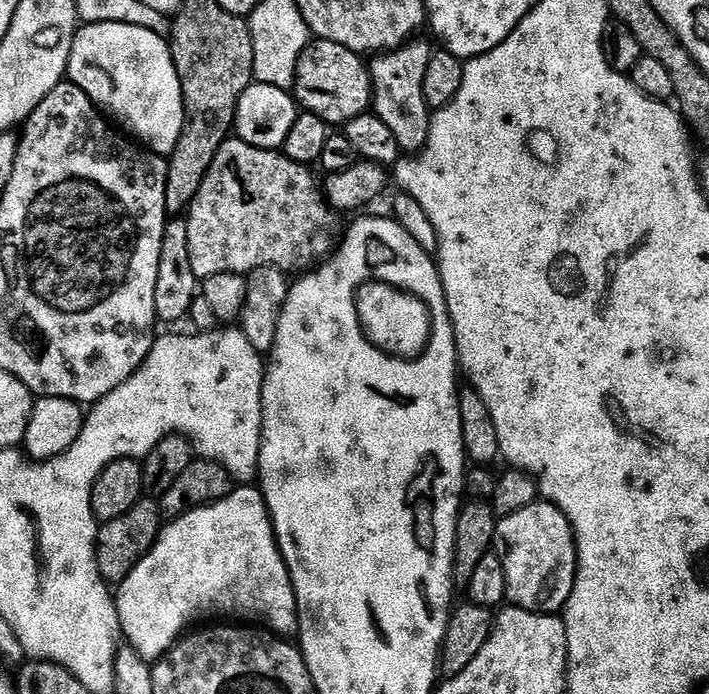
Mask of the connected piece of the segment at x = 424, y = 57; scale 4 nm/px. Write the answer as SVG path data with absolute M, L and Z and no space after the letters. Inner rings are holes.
M420 38L409 39L403 46L373 55L372 62L370 60L373 94L371 107L379 120L390 126L396 143L404 150L423 148L428 137L430 119L430 109L422 94L422 78L426 78L426 66L430 64L434 48L426 41L416 39Z

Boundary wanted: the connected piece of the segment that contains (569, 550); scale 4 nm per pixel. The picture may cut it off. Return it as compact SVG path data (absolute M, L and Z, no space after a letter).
M537 502L509 516L499 517L496 521L494 552L499 556L505 574L505 597L511 607L531 612L543 610L548 614L556 614L563 609L572 592L574 579L573 569L564 568L564 563L571 561L574 556L574 537L567 518L558 508L547 502Z

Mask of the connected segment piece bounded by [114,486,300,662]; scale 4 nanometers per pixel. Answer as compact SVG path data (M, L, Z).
M236 486L228 493L226 498L222 498L213 504L207 504L205 508L195 508L193 512L187 512L185 516L178 517L177 520L165 523L160 529L160 537L156 539L156 543L152 545L146 555L140 559L134 566L134 570L130 570L121 584L115 589L114 599L116 609L118 610L118 618L120 619L120 630L123 639L128 640L128 644L141 656L144 660L155 662L171 649L172 645L177 643L185 635L186 630L191 629L195 620L208 620L204 622L212 622L215 616L229 616L232 622L252 622L256 615L261 612L269 629L273 633L279 634L284 638L292 638L297 635L300 627L300 617L296 614L296 595L294 594L294 586L292 579L288 573L288 567L284 561L284 555L280 552L280 545L276 542L276 529L272 527L272 517L268 515L268 505L264 502L264 494L256 486Z

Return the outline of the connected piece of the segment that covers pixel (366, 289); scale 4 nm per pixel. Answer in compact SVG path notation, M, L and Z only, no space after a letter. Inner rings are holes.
M368 272L368 276L352 287L352 313L360 340L373 352L406 354L406 360L420 362L427 356L435 337L435 316L426 302L410 291L411 288L395 281L384 280L384 276L376 276L376 272Z

